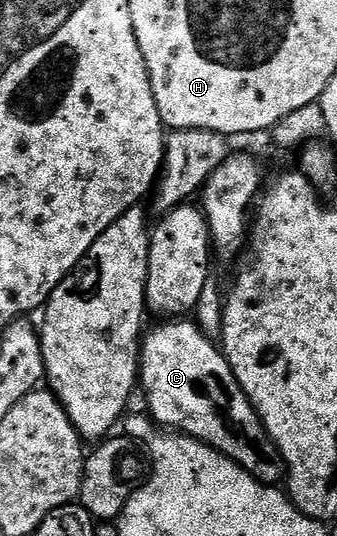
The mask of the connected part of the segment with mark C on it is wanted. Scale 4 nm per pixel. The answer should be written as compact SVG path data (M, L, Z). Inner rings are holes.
M168 319L157 329L149 328L143 334L140 347L140 371L138 385L144 388L144 397L148 400L147 412L157 426L168 431L184 433L188 437L197 437L202 443L224 453L254 479L264 485L276 485L286 477L286 466L280 448L274 443L266 427L260 422L256 408L242 391L234 371L223 352L195 325L192 319Z

